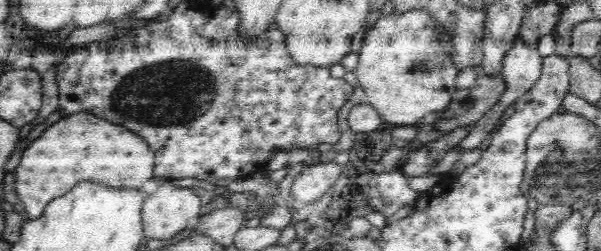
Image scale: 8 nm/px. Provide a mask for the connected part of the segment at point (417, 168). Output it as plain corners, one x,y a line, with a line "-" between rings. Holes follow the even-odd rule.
462,126
447,132
436,141
426,142
410,154
400,170
406,176
418,177
428,175
431,169
450,151
468,137
471,126
-
469,129
469,130
468,130

